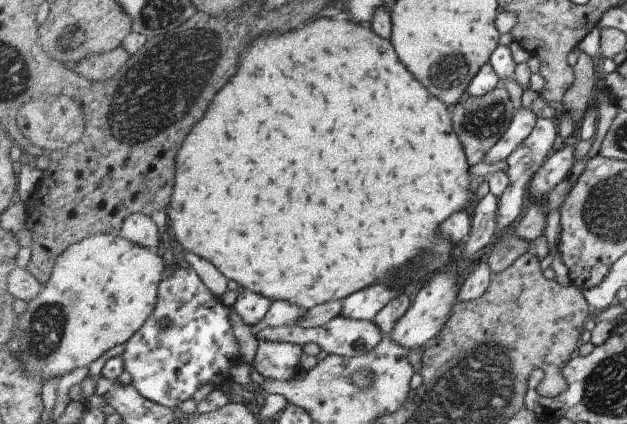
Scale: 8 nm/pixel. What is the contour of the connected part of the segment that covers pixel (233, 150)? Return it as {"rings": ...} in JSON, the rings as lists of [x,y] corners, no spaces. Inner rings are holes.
{"rings":[[[319,19],[299,31],[265,37],[243,53],[235,81],[231,81],[231,85],[219,93],[215,105],[211,105],[207,117],[203,117],[203,123],[197,125],[195,133],[187,137],[183,153],[179,153],[174,201],[167,211],[174,235],[185,251],[211,261],[229,280],[267,297],[272,303],[287,301],[303,310],[311,310],[328,303],[329,299],[344,300],[353,291],[361,291],[380,282],[395,290],[407,290],[407,293],[414,294],[428,279],[445,269],[445,263],[456,245],[440,234],[440,228],[452,216],[471,212],[476,203],[471,191],[474,177],[469,166],[466,149],[453,127],[449,107],[433,97],[425,85],[421,85],[409,73],[409,69],[399,61],[391,41],[381,39],[369,27],[353,25],[341,19]]]}

